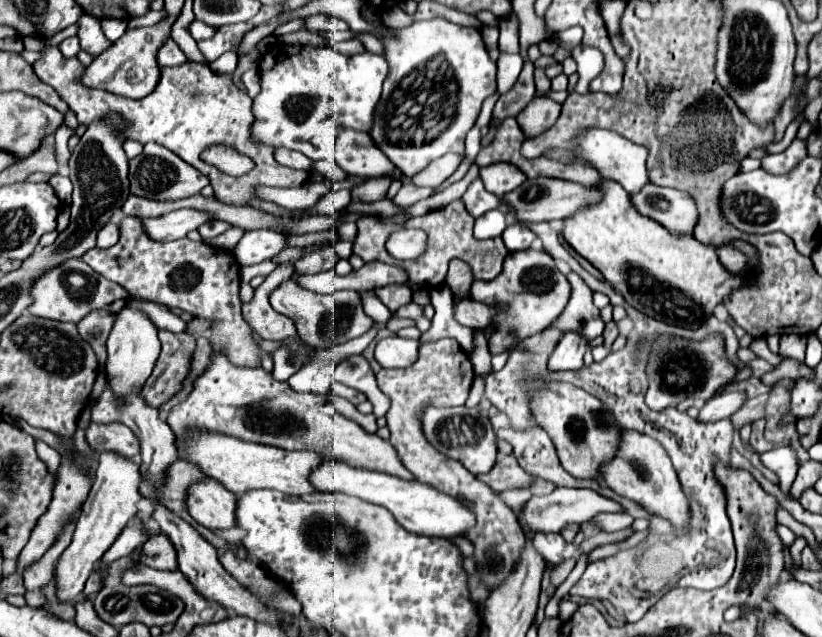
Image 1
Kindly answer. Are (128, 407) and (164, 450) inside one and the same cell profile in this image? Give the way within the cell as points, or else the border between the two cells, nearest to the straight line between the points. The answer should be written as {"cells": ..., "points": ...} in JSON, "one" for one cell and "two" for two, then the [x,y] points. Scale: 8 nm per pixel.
{"cells":"one","points":[[158,440]]}

